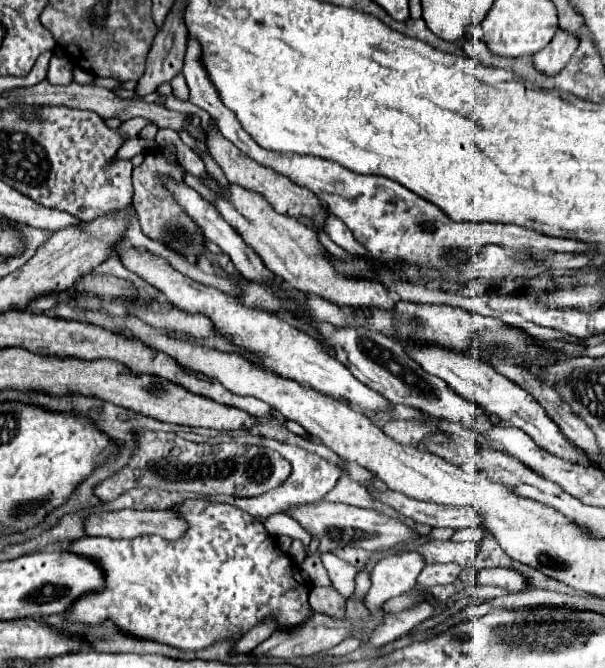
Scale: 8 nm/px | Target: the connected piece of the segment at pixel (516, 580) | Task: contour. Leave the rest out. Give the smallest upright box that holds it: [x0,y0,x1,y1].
[478,568,528,590]

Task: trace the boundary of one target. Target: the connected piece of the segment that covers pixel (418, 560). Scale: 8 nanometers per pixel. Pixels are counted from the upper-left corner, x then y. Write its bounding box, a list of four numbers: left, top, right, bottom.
[366,552,424,614]

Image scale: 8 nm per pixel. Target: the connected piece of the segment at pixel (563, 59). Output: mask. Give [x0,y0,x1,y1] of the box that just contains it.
[532,30,578,76]

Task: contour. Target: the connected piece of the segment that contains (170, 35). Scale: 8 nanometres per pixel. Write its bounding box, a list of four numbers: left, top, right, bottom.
[136,12,188,98]

